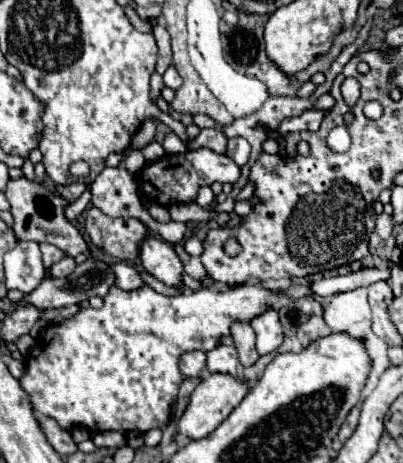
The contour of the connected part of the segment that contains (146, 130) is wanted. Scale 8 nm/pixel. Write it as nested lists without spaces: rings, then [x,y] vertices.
[[[146,120],[142,124],[142,128],[134,134],[132,142],[130,142],[130,148],[144,148],[146,144],[150,144],[154,140],[154,132],[156,132],[156,122],[154,120]]]

